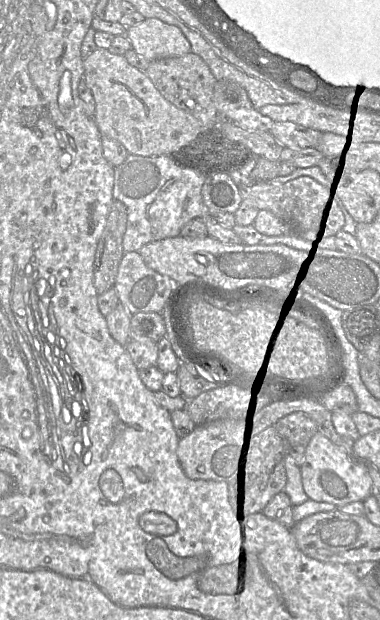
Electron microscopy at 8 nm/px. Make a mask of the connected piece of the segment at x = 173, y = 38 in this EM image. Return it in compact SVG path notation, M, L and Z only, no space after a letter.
M145 18L127 28L126 36L132 49L147 61L180 57L191 52L191 46L182 31L156 18Z

